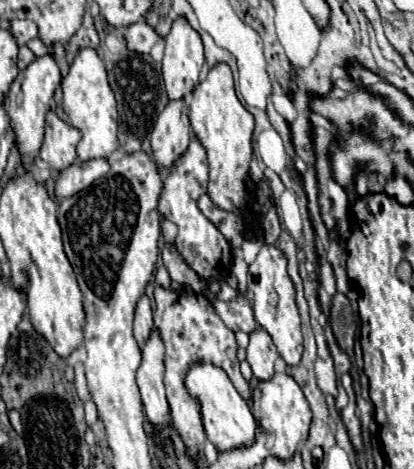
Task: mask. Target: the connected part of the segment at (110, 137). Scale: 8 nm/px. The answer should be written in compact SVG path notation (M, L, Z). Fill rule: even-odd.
M82 48L74 62L70 64L70 72L62 78L62 108L70 118L70 124L82 132L78 142L78 158L92 160L92 158L108 158L114 150L120 148L116 132L118 132L118 112L116 112L116 98L106 78L106 68L102 58L94 48Z

